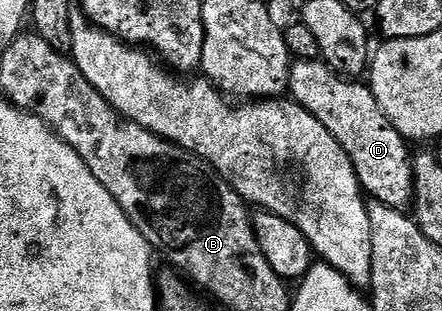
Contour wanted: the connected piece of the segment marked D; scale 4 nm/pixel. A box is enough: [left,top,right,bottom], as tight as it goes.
[288,61,416,211]

